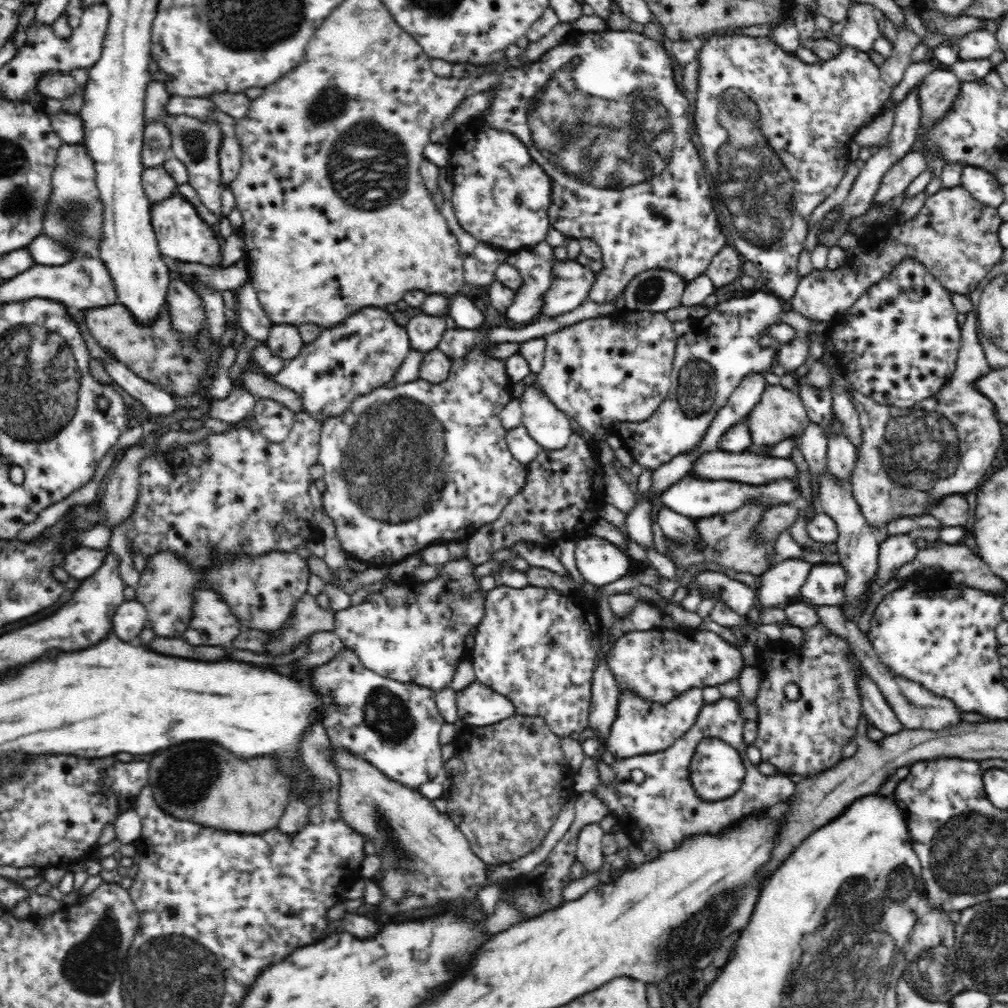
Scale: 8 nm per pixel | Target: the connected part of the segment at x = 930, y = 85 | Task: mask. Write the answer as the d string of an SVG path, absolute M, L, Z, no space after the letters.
M938 68L929 72L919 83L919 101L921 102L921 128L930 128L940 120L948 108L954 104L960 92L961 80L949 69Z

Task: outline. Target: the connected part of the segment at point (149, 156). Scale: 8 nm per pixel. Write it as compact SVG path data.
M153 120L145 124L142 147L142 164L159 167L171 154L171 133L164 121Z

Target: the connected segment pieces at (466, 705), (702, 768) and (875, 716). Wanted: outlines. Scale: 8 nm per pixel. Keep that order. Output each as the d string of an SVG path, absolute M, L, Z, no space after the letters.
M475 679L466 688L456 692L458 718L472 726L495 725L516 715L516 707L510 699L488 688Z
M702 738L702 742L694 750L687 772L696 795L710 802L736 794L745 780L745 766L738 750L718 738Z
M866 671L857 680L857 689L861 696L861 705L866 724L882 730L885 735L893 735L903 729L903 724L898 720L894 709L884 698L882 691L878 688Z

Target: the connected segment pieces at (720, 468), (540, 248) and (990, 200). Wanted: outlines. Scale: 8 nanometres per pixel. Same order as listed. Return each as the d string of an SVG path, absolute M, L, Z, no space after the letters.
M724 450L703 452L698 455L694 461L694 468L689 472L692 477L700 477L700 479L708 479L712 481L736 481L746 485L764 485L776 480L797 480L798 471L796 464L789 458L778 458L770 455L756 455L752 453L733 453Z
M545 240L531 247L523 247L515 252L510 253L507 263L520 271L522 284L515 291L514 300L507 308L505 315L518 324L531 323L534 316L541 312L543 307L543 294L548 290L549 284L552 282L554 268L556 263L561 261L554 257L554 247L550 246Z
M965 165L962 170L961 184L981 203L998 208L1005 201L1004 191L998 179L983 168Z

